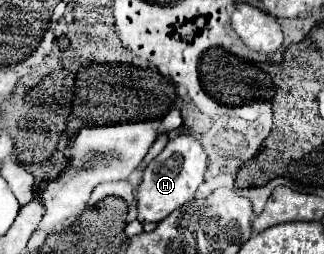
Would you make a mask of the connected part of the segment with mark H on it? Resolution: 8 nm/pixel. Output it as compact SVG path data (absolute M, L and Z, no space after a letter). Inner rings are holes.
M177 136L167 142L163 152L145 168L143 182L137 190L137 212L139 222L161 222L165 216L169 216L175 208L187 204L193 200L197 188L203 182L203 174L207 170L207 154L203 152L201 144L193 136Z

